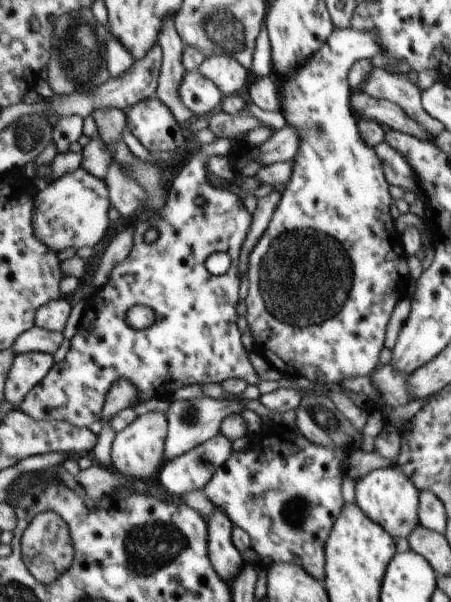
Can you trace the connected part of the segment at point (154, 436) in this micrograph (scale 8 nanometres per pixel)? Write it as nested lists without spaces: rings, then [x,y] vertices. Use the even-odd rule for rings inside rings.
[[[158,411],[147,412],[136,416],[136,420],[124,430],[116,431],[110,460],[113,469],[133,480],[153,481],[156,479],[164,461],[164,440],[166,440],[167,425],[165,414]]]

